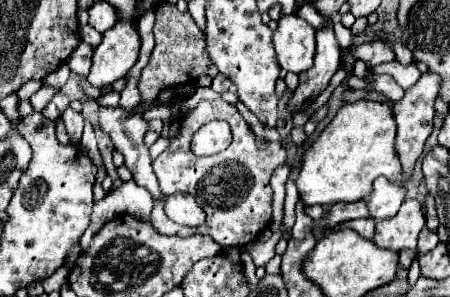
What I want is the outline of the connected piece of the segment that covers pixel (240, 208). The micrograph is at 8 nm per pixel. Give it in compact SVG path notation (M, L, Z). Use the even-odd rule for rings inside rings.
M222 98L218 100L202 100L192 112L180 118L182 128L180 136L170 140L170 148L162 152L154 162L154 172L158 176L160 188L164 194L174 194L174 192L190 192L200 208L208 214L208 222L198 226L198 228L188 228L180 226L164 214L160 204L154 204L152 208L152 220L150 224L156 228L156 232L164 236L192 236L192 234L210 234L222 248L230 246L246 246L248 242L256 240L260 230L266 228L272 220L272 188L270 188L270 176L272 172L286 162L286 150L270 142L266 148L258 148L254 142L254 132L242 118L242 114L236 110L236 106L224 102ZM212 120L228 120L232 126L234 140L232 144L214 156L196 156L190 150L190 140L202 124L208 124Z

